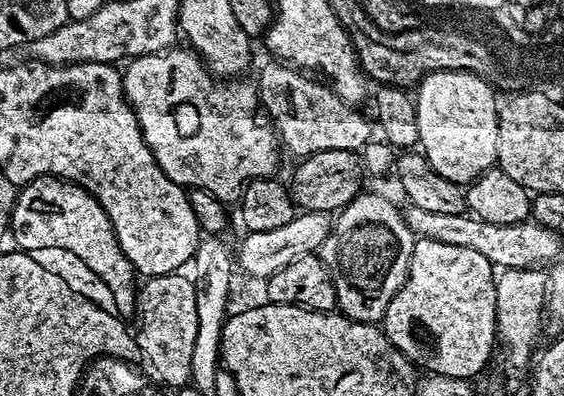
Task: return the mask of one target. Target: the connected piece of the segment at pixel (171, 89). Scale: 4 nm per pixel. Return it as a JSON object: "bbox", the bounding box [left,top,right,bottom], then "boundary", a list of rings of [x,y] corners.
{"bbox":[122,50,282,204],"boundary":[[[176,50],[129,58],[128,68],[122,71],[124,96],[136,114],[146,145],[168,177],[185,189],[209,191],[221,203],[235,204],[248,180],[266,179],[277,174],[276,162],[282,156],[282,144],[275,130],[263,118],[256,119],[258,88],[255,82],[232,81],[229,87],[223,87],[220,84],[223,82],[214,78],[195,51]]]}

